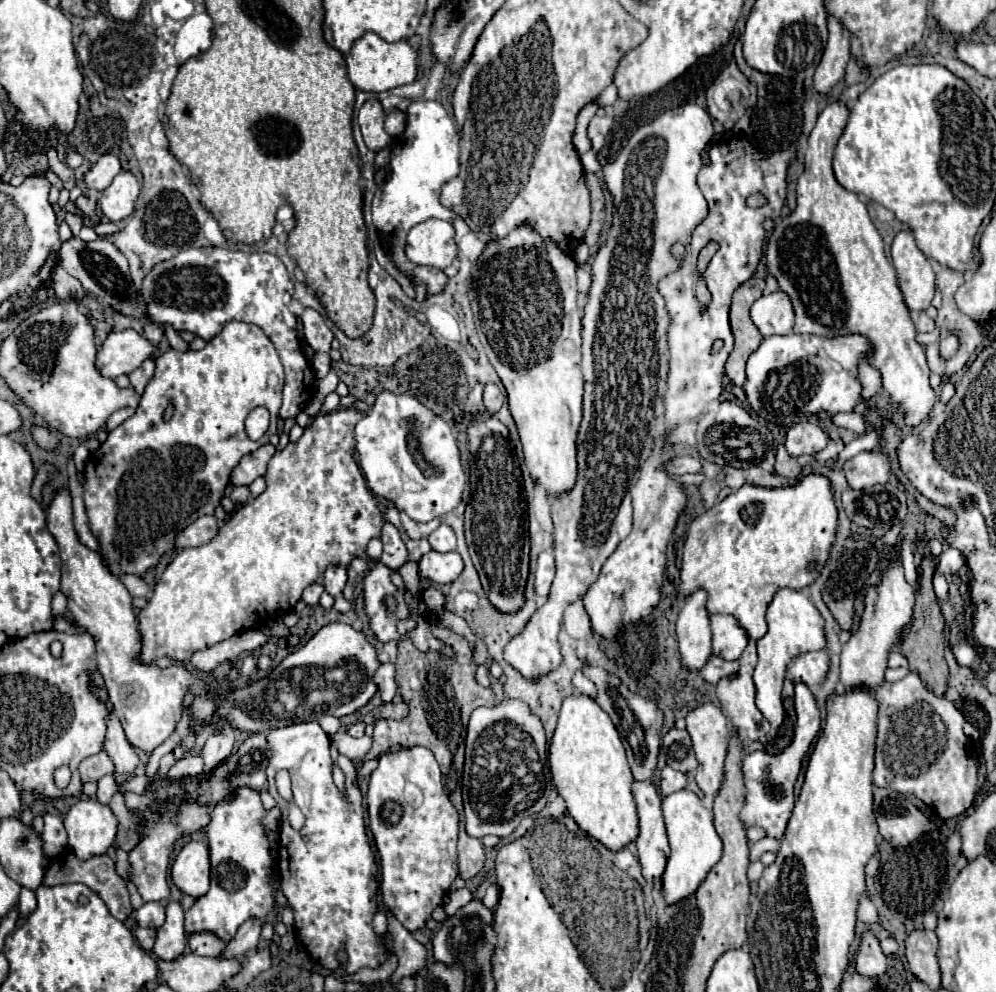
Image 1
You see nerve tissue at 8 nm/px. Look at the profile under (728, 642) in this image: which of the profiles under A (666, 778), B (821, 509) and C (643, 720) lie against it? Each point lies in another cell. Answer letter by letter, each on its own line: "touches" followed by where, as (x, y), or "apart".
A: apart
B: touches (736, 622)
C: apart

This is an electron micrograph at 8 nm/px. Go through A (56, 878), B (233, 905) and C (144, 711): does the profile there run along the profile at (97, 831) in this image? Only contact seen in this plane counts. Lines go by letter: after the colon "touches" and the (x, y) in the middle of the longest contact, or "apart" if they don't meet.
A: touches (84, 859)
B: apart
C: apart

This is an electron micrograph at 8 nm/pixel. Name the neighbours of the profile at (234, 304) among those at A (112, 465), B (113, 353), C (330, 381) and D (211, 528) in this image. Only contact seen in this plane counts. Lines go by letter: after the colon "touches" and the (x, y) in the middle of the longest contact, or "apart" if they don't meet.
A: touches (271, 343)
B: apart
C: touches (314, 387)
D: apart

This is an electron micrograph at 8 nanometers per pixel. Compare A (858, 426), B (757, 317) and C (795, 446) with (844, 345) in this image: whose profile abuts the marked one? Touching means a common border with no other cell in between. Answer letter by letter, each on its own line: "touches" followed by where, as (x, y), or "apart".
A: touches (842, 412)
B: touches (777, 334)
C: touches (794, 423)

